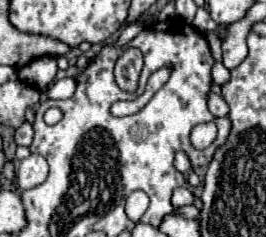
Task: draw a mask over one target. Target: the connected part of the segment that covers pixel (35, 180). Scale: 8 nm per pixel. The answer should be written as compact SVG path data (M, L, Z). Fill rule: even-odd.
M30 154L26 160L20 162L18 166L18 176L16 182L20 184L22 190L34 188L38 184L42 184L48 176L48 162L44 156L40 154Z

